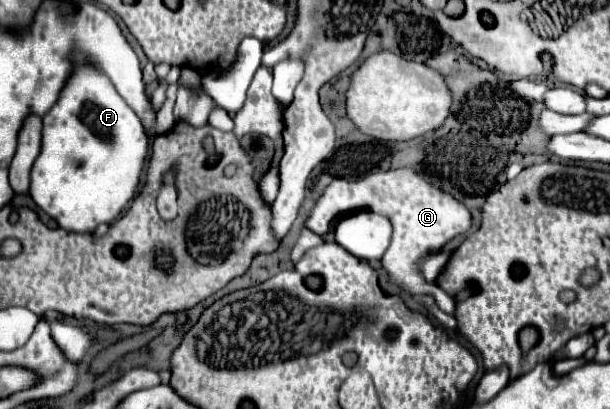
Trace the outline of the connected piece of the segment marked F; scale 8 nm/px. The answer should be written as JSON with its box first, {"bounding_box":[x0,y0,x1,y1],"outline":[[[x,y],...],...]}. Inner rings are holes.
{"bounding_box":[29,54,149,234],"outline":[[[79,54],[79,58],[75,58],[73,76],[67,80],[57,104],[43,116],[43,146],[31,170],[29,194],[33,202],[63,230],[79,234],[93,232],[99,224],[115,222],[133,202],[147,150],[149,138],[145,136],[137,114],[119,96],[111,80],[99,68],[95,70],[89,66],[87,58]]]}

